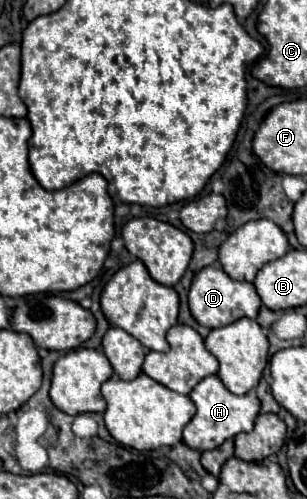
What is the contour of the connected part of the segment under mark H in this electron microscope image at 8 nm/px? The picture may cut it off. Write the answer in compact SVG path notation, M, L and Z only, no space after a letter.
M210 375L202 379L190 393L190 399L196 405L196 415L184 427L184 443L198 451L208 451L220 447L226 439L236 437L238 433L250 431L254 427L254 419L260 413L260 401L256 395L234 395L230 393L218 375Z

